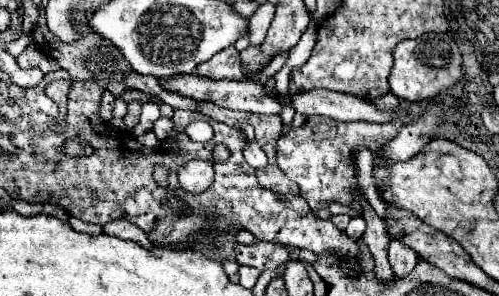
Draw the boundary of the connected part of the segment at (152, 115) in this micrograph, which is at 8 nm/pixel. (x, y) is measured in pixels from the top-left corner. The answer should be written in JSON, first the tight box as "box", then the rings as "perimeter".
{"box":[130,102,160,137],"perimeter":[[[144,102],[142,104],[142,116],[140,116],[140,122],[132,128],[130,131],[134,137],[139,137],[146,132],[150,132],[152,130],[152,126],[154,126],[154,122],[160,118],[160,108],[156,106],[156,104],[152,104],[152,102]]]}

